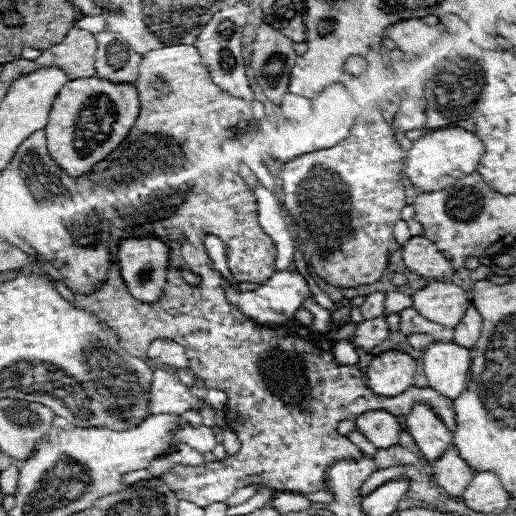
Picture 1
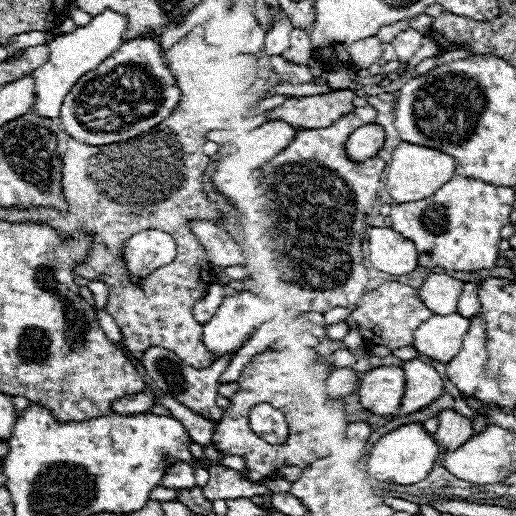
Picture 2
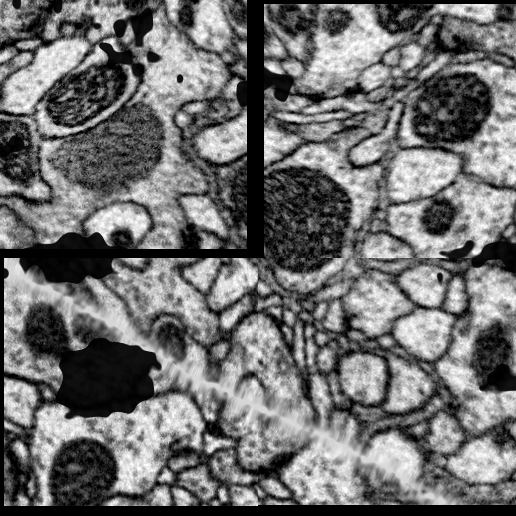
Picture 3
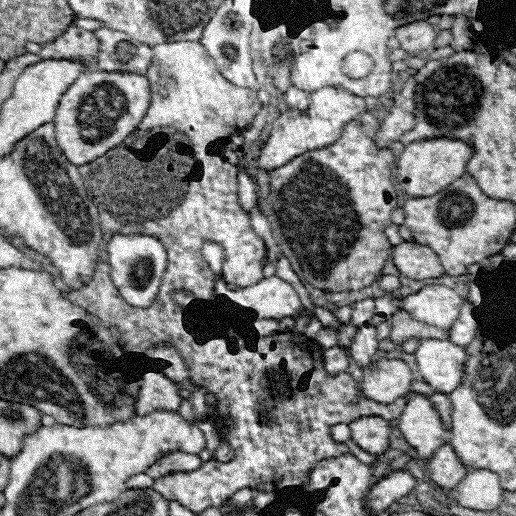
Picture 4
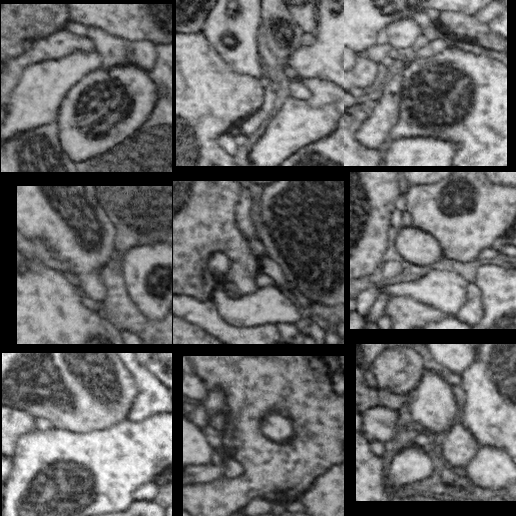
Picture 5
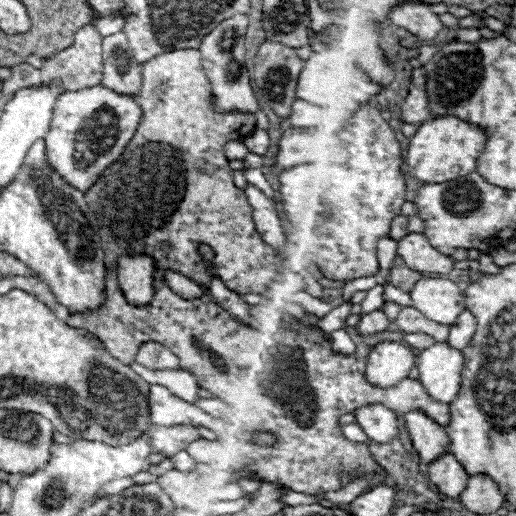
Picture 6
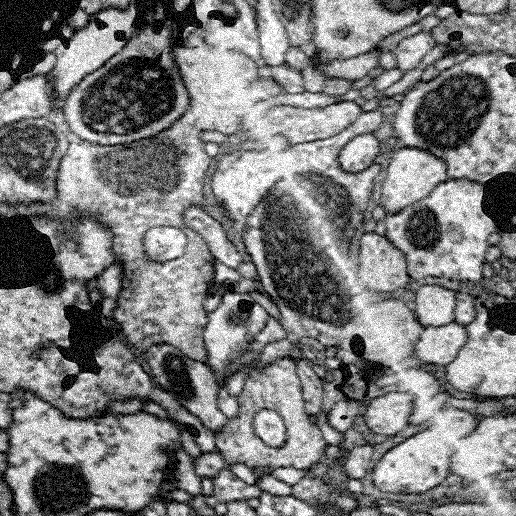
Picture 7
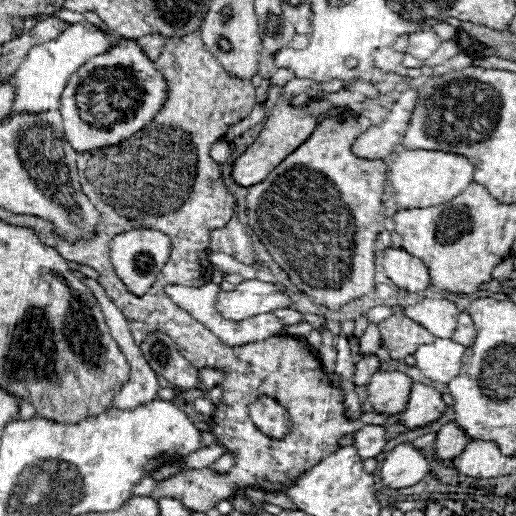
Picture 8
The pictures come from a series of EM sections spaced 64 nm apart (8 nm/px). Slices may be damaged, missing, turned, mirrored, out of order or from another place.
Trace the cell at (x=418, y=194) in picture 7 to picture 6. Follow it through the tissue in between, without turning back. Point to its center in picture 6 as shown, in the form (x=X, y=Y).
(x=445, y=149)

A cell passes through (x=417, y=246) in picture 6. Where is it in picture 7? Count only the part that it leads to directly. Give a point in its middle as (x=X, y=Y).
(x=382, y=267)

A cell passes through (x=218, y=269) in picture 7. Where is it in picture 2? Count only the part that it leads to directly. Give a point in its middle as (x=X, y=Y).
(x=241, y=315)

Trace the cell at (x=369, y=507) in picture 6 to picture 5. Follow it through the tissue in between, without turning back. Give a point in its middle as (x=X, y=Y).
(x=412, y=465)

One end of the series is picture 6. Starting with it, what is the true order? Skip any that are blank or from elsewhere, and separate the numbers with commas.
6, 1, 4, 5, 8, 3, 2, 7

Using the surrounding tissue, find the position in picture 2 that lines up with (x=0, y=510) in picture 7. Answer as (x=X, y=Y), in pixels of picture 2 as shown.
(x=2, y=515)

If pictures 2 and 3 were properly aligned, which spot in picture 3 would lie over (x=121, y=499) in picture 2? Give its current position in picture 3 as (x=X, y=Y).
(x=135, y=481)

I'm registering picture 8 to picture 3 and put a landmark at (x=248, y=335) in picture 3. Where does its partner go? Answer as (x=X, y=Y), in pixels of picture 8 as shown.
(x=259, y=357)

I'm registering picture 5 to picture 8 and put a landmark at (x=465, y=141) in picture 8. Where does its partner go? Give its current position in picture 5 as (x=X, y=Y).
(x=442, y=130)

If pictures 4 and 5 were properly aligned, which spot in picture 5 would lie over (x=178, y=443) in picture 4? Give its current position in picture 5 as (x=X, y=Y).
(x=189, y=455)

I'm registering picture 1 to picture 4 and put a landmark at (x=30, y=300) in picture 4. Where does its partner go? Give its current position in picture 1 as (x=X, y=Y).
(x=36, y=297)

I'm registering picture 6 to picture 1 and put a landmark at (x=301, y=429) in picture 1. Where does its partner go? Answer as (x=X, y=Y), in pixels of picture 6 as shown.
(x=297, y=426)

